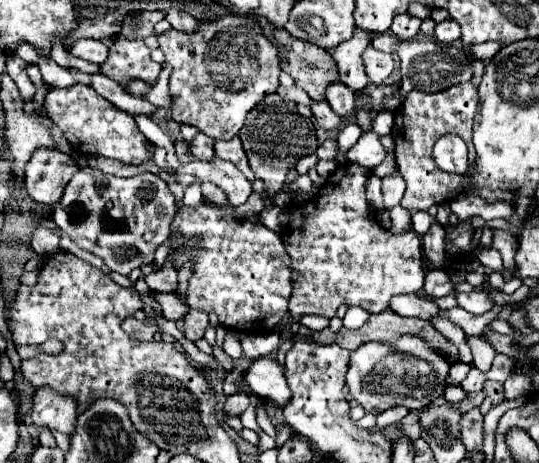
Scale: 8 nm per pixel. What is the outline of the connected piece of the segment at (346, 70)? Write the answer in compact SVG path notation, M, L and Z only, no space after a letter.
M357 26L355 32L353 32L353 36L349 40L345 40L343 44L339 44L331 52L335 56L337 66L339 66L341 82L347 84L353 92L367 86L367 74L365 74L365 66L363 66L361 54L369 46L371 38L373 38L371 32L365 32L363 28Z

